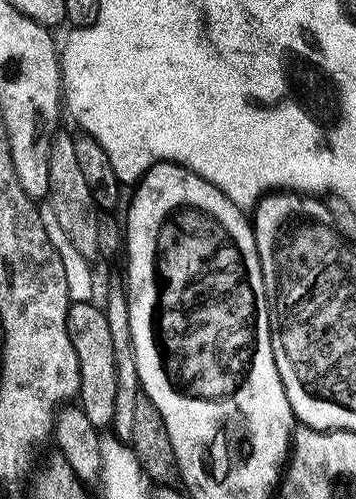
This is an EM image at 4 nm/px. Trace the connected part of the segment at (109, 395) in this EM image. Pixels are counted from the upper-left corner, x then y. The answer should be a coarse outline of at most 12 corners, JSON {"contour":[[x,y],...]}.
{"contour":[[96,302],[73,303],[67,333],[79,357],[79,406],[112,428],[119,365]]}

